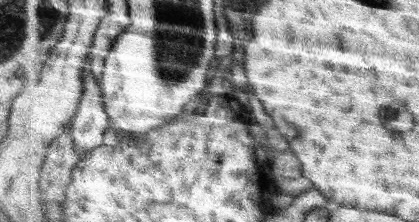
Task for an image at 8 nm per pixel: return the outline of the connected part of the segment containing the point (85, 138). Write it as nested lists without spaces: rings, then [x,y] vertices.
[[[92,57],[87,58],[87,63],[85,64],[84,69],[84,82],[85,82],[85,91],[84,96],[77,112],[77,115],[74,118],[74,128],[73,135],[74,140],[76,141],[76,150],[80,154],[80,160],[83,162],[83,156],[90,154],[90,152],[104,146],[104,136],[106,132],[110,130],[112,125],[111,118],[109,117],[108,111],[106,110],[105,105],[105,94],[101,84],[99,83],[98,77],[94,74],[93,71],[93,62]]]

